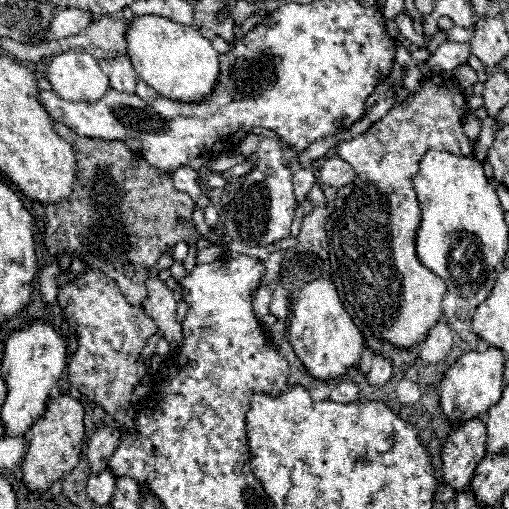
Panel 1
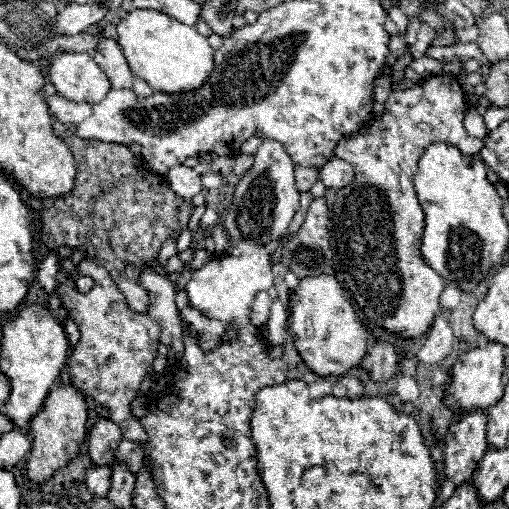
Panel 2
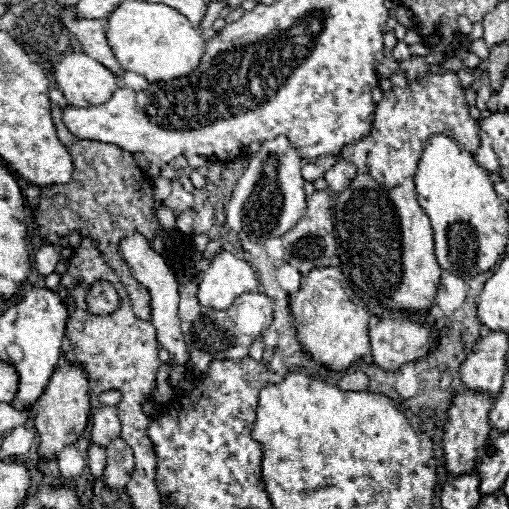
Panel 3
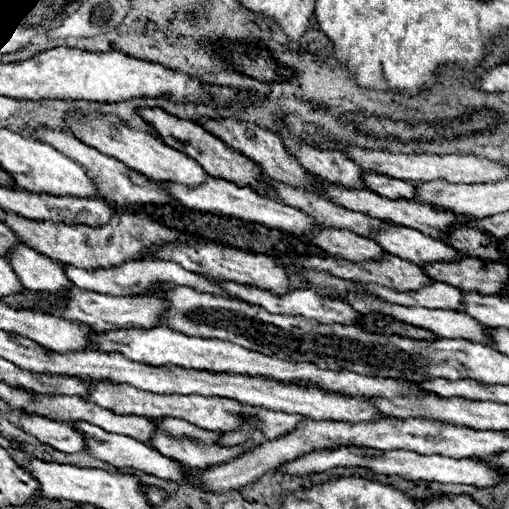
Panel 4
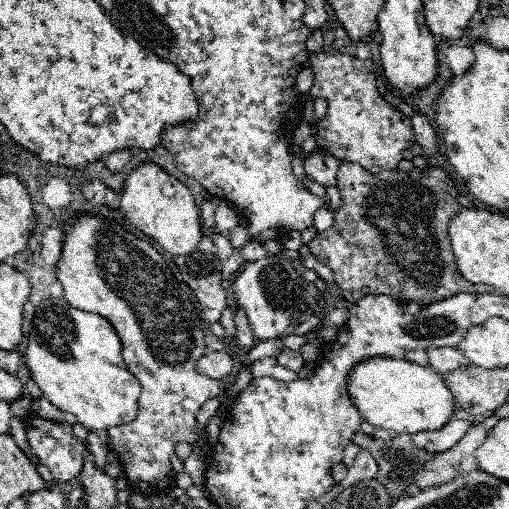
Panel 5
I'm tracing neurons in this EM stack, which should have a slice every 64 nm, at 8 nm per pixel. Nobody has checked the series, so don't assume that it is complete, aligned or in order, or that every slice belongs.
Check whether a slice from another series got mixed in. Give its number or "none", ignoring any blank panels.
4

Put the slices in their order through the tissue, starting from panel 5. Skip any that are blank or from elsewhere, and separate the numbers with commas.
5, 1, 2, 3

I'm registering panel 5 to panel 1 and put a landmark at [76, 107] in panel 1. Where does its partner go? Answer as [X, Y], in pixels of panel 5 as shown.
[478, 315]

